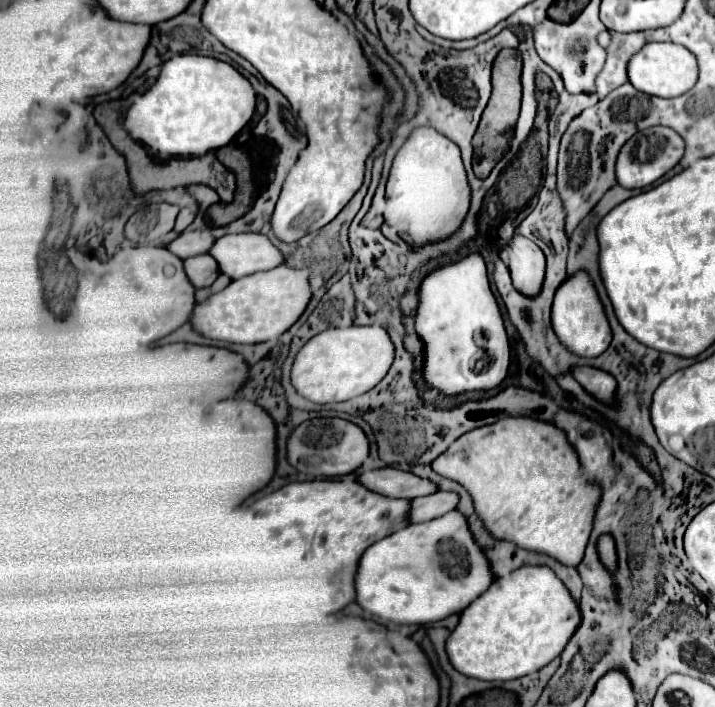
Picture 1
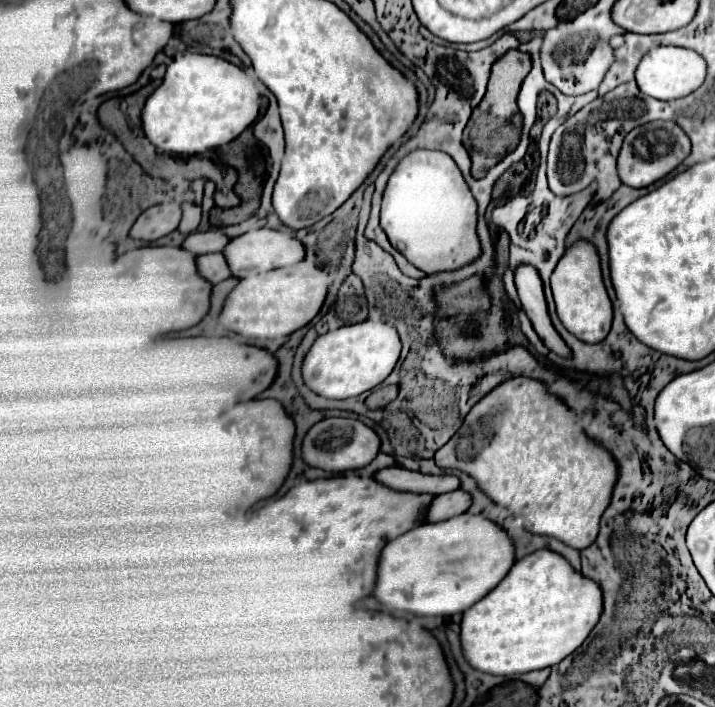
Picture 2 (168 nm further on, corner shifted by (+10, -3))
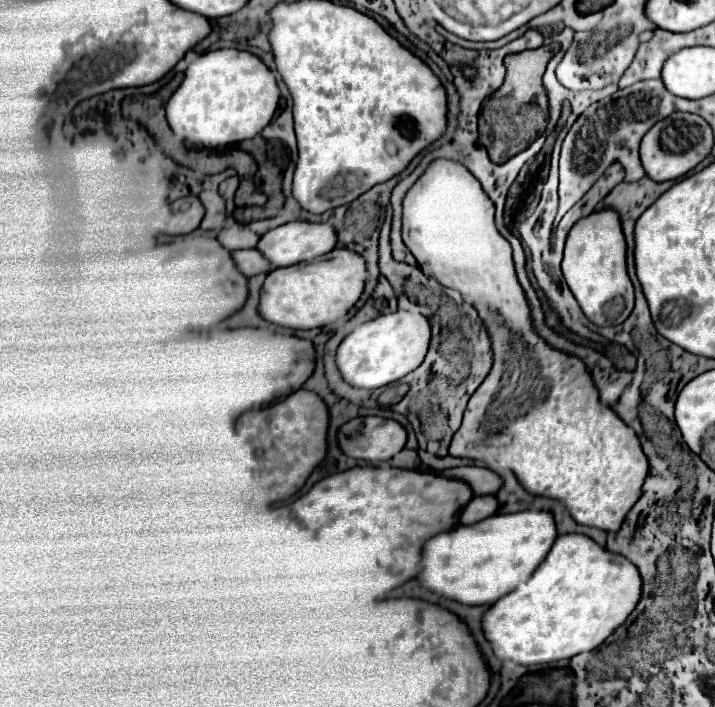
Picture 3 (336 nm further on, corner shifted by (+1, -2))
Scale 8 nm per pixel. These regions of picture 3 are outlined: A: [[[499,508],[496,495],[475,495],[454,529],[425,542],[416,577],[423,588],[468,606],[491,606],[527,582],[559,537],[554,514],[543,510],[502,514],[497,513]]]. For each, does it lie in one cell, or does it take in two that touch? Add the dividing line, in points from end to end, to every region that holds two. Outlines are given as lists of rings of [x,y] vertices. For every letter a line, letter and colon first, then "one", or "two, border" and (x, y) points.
A: two, border (497, 514), (475, 523), (458, 524)

